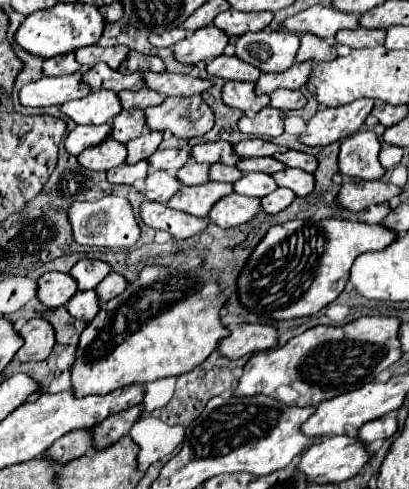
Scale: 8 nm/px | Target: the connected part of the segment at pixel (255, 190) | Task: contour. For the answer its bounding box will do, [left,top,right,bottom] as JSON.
[234,172,278,198]

